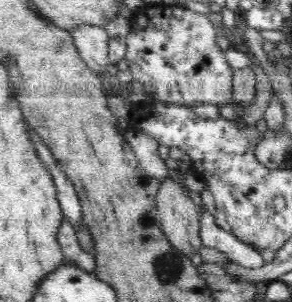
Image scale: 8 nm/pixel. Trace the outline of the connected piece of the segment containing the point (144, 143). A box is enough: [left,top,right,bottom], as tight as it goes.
[124,127,170,181]

